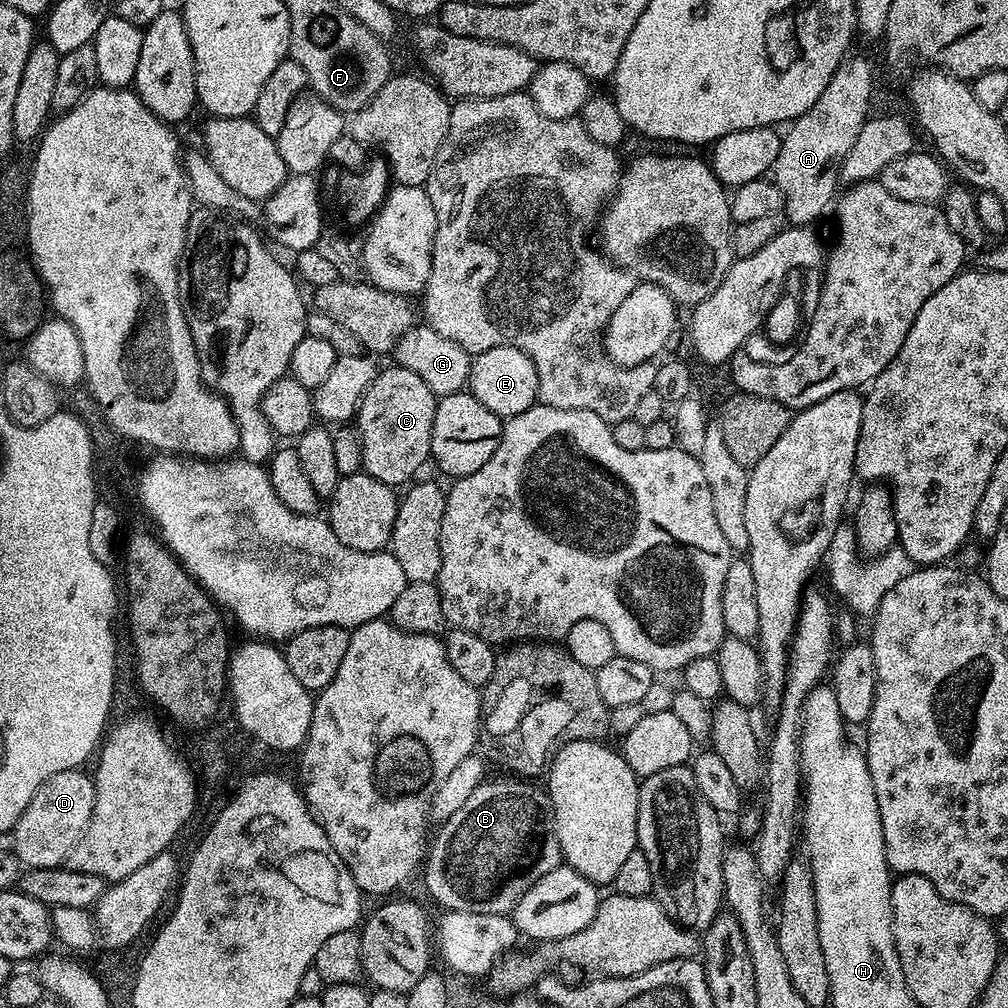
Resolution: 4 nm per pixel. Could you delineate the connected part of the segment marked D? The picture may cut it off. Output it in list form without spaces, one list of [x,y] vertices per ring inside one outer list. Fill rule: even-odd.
[[[80,768],[62,770],[38,786],[30,806],[22,810],[22,818],[13,826],[10,833],[11,851],[16,853],[17,860],[25,869],[58,868],[67,861],[70,850],[82,838],[86,826],[92,817],[96,801],[96,782]]]

